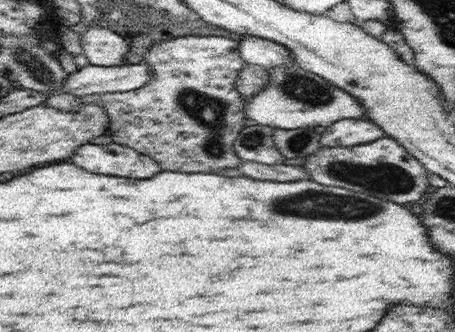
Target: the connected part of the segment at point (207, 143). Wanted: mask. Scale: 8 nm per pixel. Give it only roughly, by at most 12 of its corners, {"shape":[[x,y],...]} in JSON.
{"shape":[[239,41],[154,44],[152,77],[89,94],[161,170],[242,163]]}

